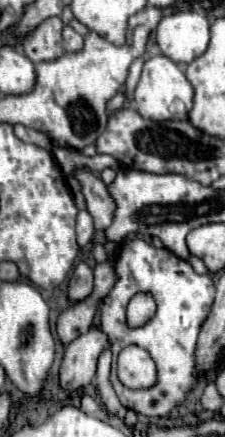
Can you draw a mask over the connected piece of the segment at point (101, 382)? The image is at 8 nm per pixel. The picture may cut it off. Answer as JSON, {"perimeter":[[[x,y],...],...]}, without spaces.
{"perimeter":[[[105,351],[105,353],[101,353],[99,363],[97,363],[97,377],[95,377],[97,391],[99,391],[99,397],[101,397],[101,401],[105,403],[105,407],[107,407],[113,415],[117,415],[119,419],[125,419],[127,409],[119,403],[119,399],[117,399],[117,395],[115,395],[111,383],[109,383],[109,369],[111,369],[111,353]]]}

